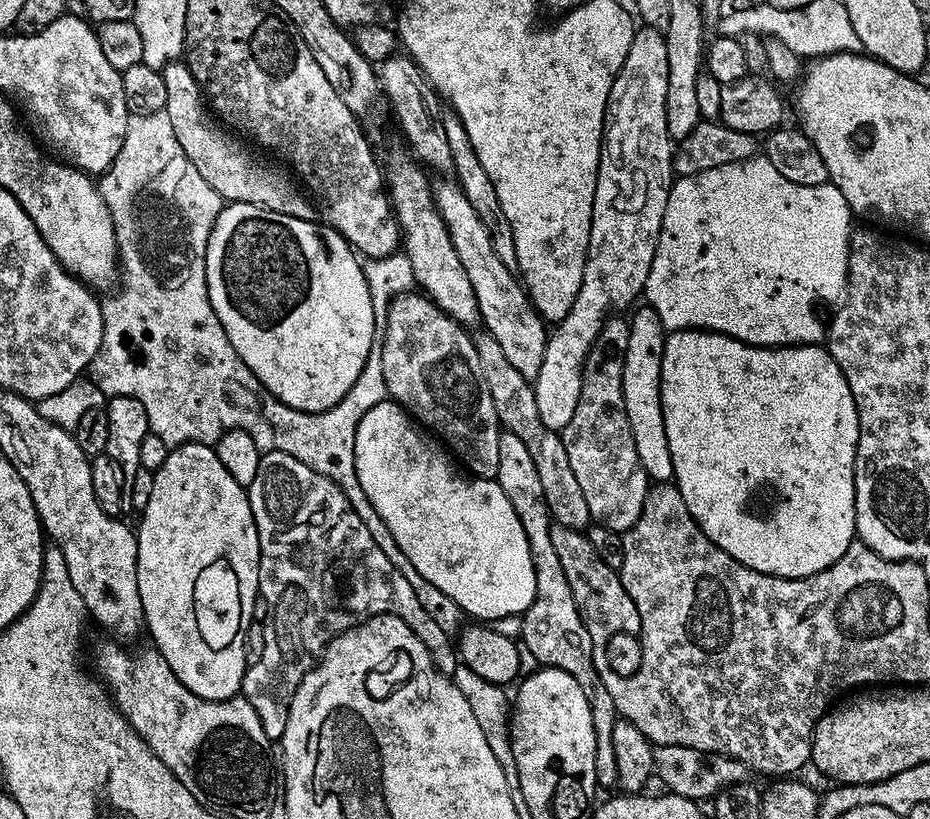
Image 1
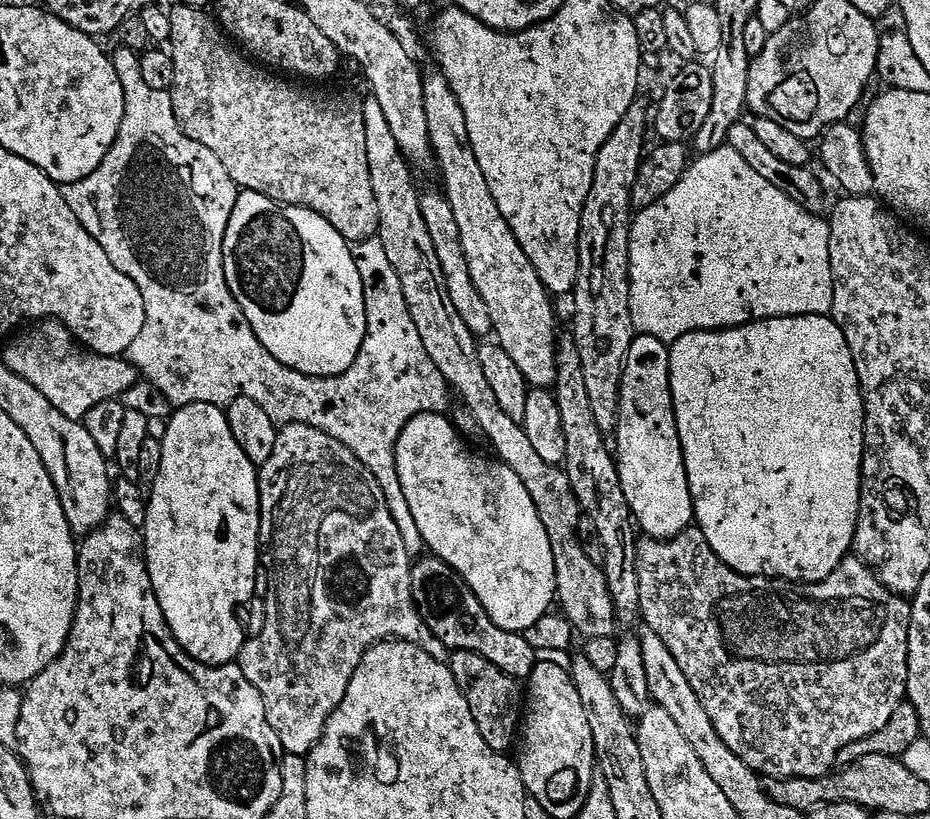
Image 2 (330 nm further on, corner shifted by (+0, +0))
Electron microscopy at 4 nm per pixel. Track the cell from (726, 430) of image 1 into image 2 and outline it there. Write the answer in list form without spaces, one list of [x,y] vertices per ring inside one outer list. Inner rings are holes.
[[[779,316],[769,320],[755,320],[753,324],[742,324],[739,328],[721,328],[710,332],[691,332],[682,338],[678,338],[668,349],[670,354],[670,390],[672,391],[672,412],[676,415],[676,429],[678,430],[678,440],[682,453],[682,463],[686,470],[686,478],[690,486],[692,495],[692,511],[694,520],[702,530],[706,542],[718,554],[718,558],[726,566],[730,566],[738,574],[743,576],[766,576],[778,580],[791,580],[794,584],[816,584],[824,580],[834,571],[844,557],[853,551],[856,539],[856,522],[860,518],[860,482],[862,479],[862,469],[864,466],[864,421],[861,419],[860,399],[855,395],[855,381],[851,373],[851,361],[848,360],[848,352],[844,346],[843,337],[840,336],[841,330],[834,326],[829,317],[826,316]],[[838,379],[844,379],[845,389],[840,396],[840,384]]]

